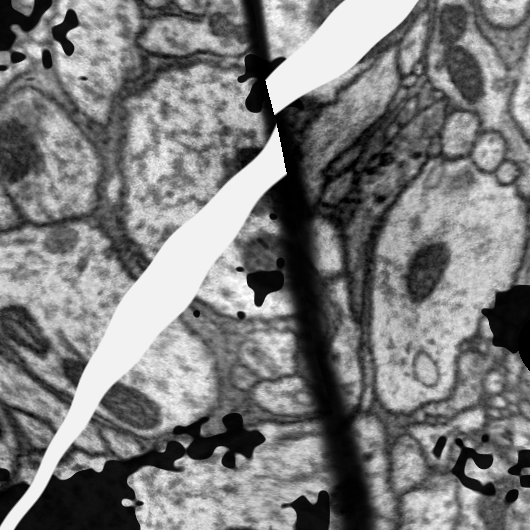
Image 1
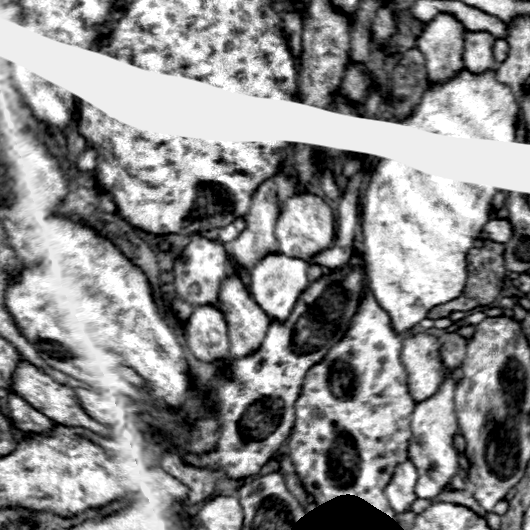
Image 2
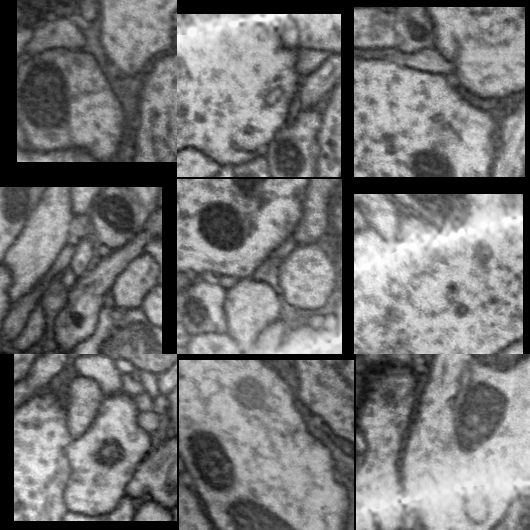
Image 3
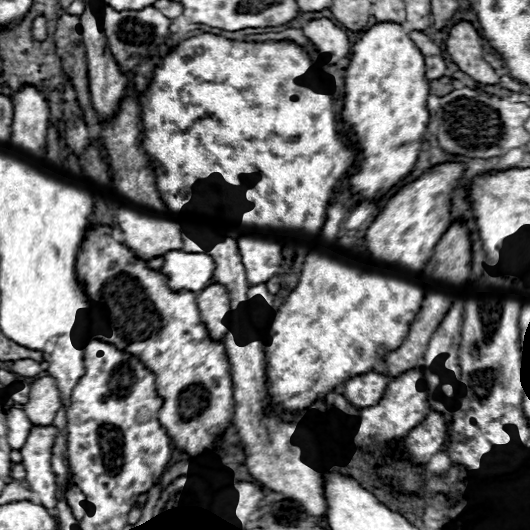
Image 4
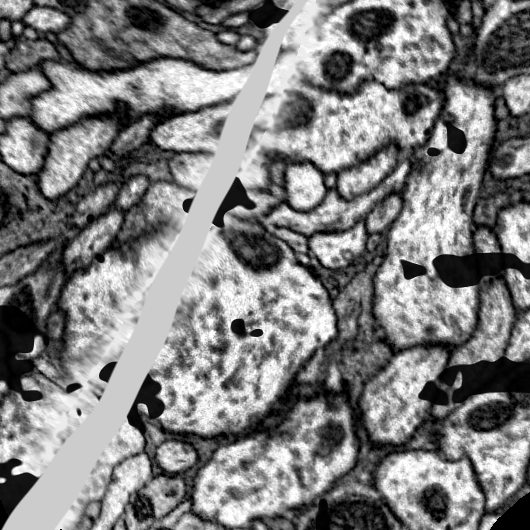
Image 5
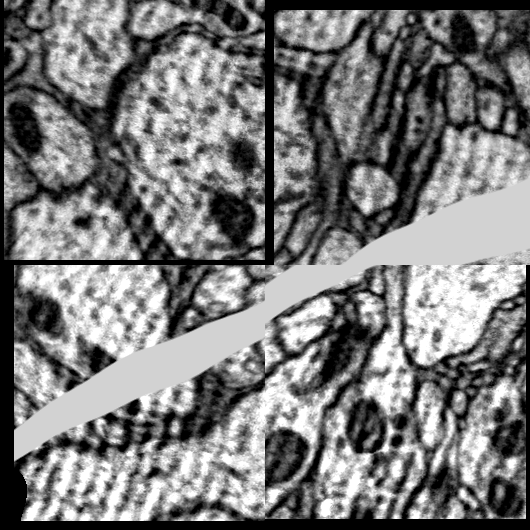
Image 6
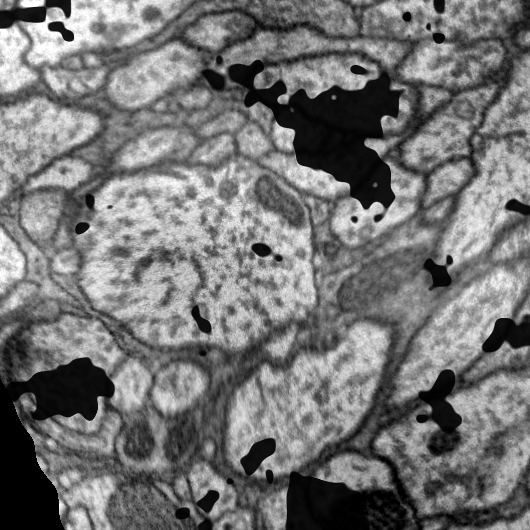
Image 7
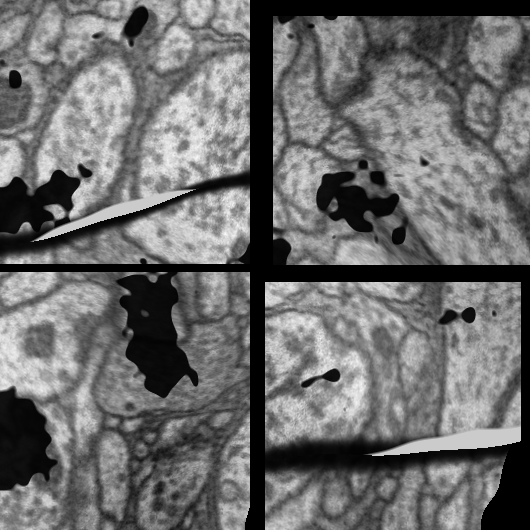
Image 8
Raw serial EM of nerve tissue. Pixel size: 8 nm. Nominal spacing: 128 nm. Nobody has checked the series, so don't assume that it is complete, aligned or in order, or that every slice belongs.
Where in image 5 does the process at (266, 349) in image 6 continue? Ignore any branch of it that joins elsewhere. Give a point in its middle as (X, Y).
(350, 183)

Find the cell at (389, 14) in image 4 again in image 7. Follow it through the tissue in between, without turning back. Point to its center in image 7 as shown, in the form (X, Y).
(181, 485)

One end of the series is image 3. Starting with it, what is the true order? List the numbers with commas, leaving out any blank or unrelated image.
3, 1, 6, 2, 4, 5, 8, 7

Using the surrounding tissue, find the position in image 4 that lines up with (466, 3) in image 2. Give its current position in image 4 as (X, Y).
(5, 53)

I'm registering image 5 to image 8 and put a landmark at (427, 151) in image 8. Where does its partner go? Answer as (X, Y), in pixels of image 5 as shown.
(438, 190)

